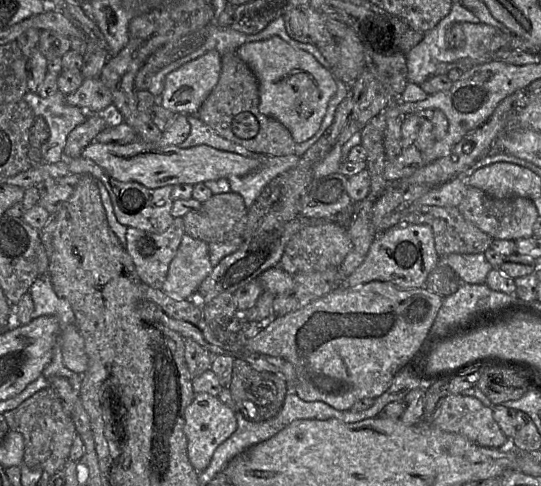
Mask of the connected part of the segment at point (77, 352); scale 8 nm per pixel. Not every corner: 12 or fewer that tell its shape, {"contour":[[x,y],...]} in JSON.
{"contour":[[75,324],[62,331],[64,365],[83,375],[88,369],[84,340]]}

